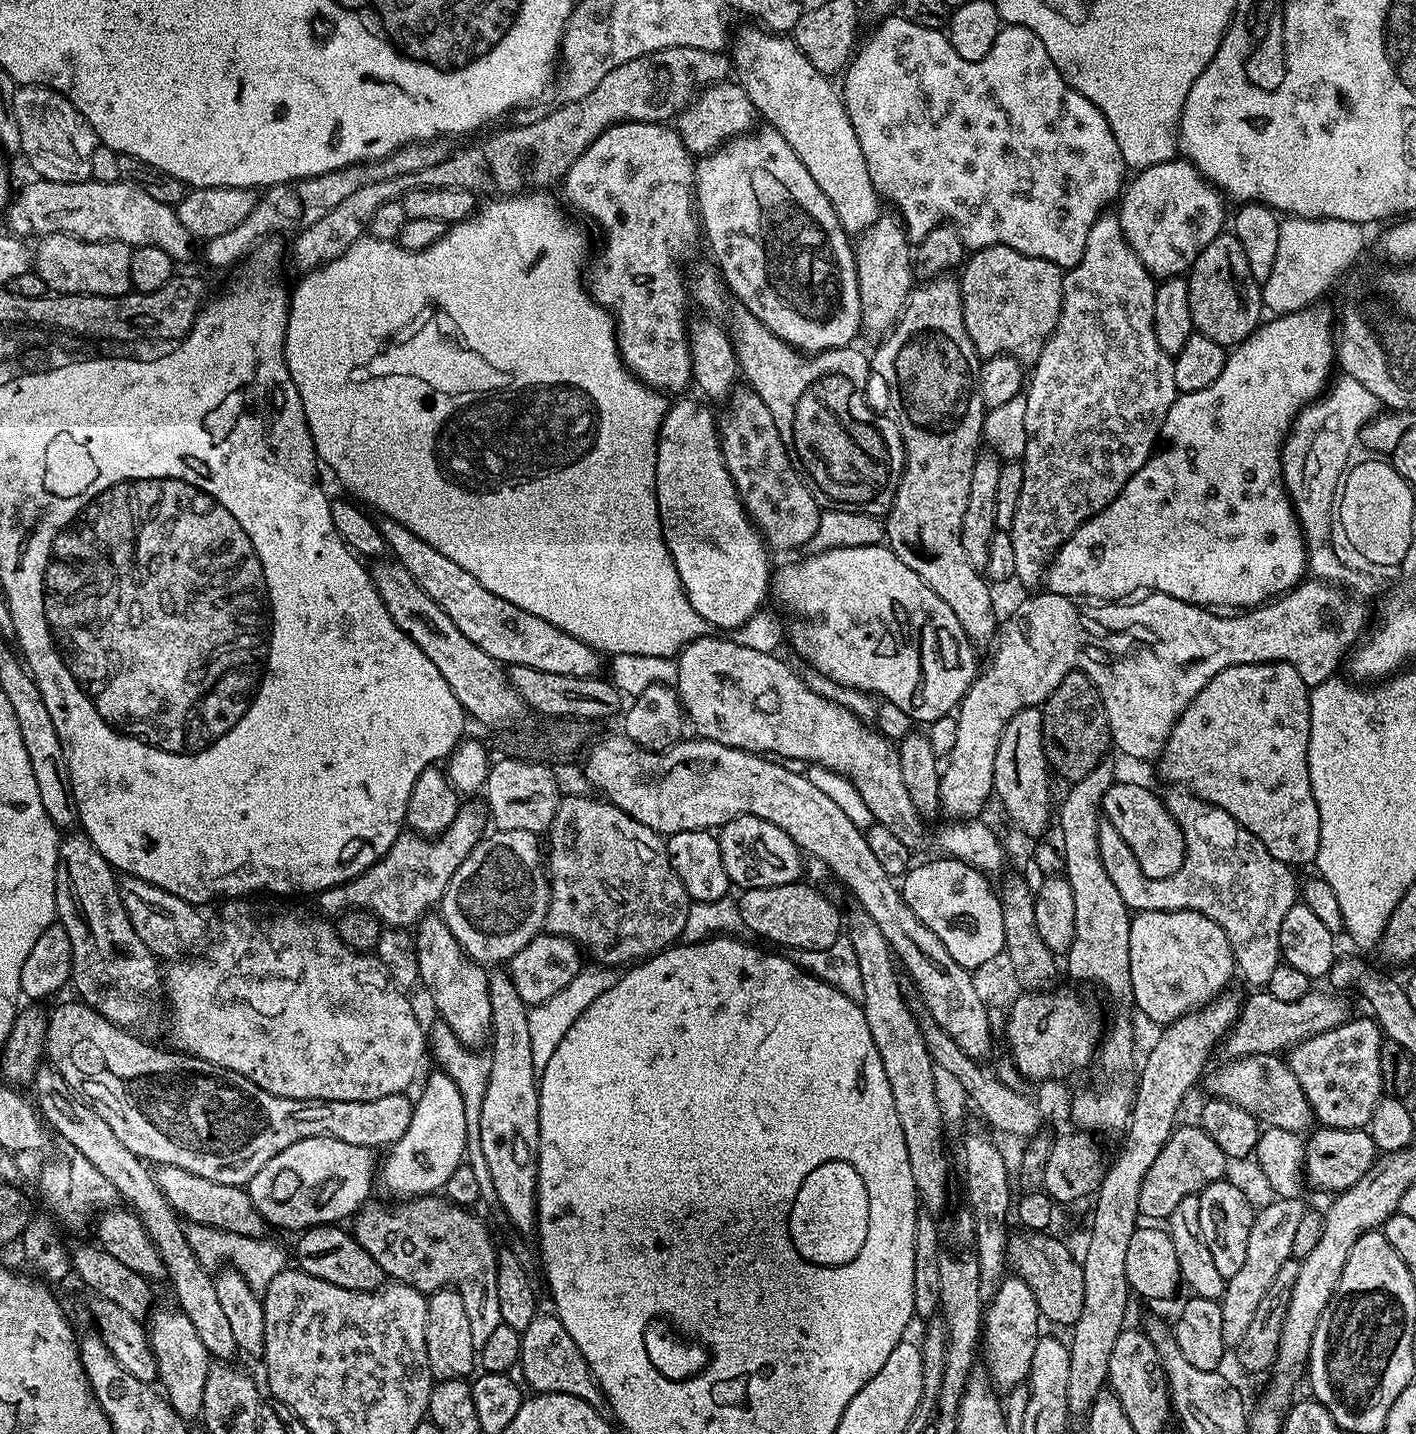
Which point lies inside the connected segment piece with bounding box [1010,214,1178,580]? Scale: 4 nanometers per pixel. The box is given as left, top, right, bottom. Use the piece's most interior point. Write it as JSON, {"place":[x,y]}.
{"place":[1102,387]}

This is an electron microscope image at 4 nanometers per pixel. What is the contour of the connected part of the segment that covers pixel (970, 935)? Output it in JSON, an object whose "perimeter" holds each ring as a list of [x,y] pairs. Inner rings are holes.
{"perimeter":[[[941,857],[913,865],[901,881],[901,896],[918,920],[938,935],[954,962],[973,970],[1005,949],[1000,896],[979,869],[956,858]]]}

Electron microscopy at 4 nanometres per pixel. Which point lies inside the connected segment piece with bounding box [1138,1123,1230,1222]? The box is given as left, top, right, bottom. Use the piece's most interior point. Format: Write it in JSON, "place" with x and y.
{"place":[1190,1160]}

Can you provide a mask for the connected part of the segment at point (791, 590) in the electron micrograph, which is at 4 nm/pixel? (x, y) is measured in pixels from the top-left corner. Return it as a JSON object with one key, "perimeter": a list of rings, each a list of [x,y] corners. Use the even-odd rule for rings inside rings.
{"perimeter":[[[881,545],[854,546],[853,548],[836,548],[825,552],[818,552],[808,556],[808,559],[800,561],[798,564],[788,564],[785,568],[775,569],[774,588],[780,591],[780,596],[793,608],[800,612],[800,621],[796,624],[796,646],[797,648],[824,674],[836,684],[843,685],[848,689],[861,690],[867,694],[881,696],[884,700],[889,700],[900,712],[905,712],[912,720],[921,720],[924,726],[929,726],[943,716],[949,715],[959,705],[962,697],[968,695],[968,688],[978,675],[978,664],[976,668],[976,652],[971,640],[968,639],[966,630],[962,630],[962,622],[954,618],[954,610],[942,602],[906,562],[902,562],[892,549]]]}

